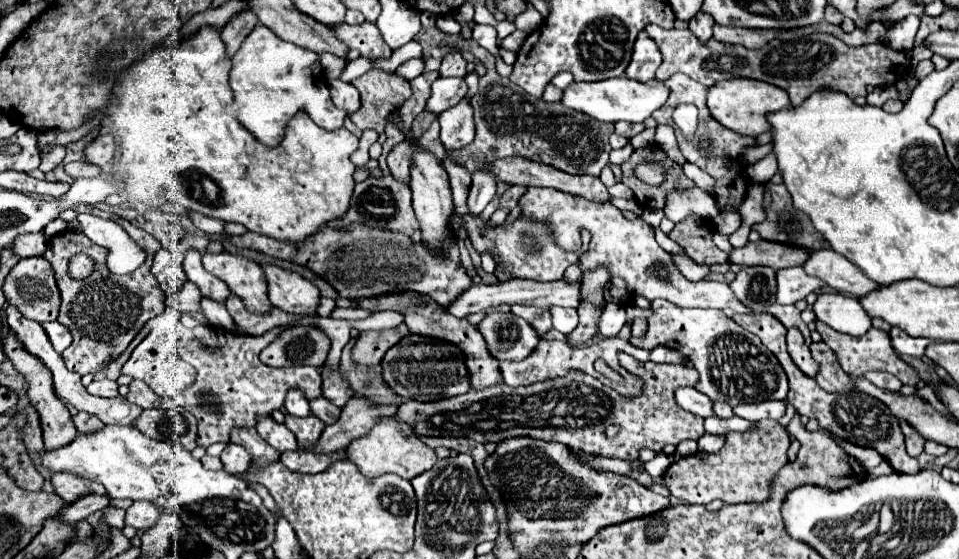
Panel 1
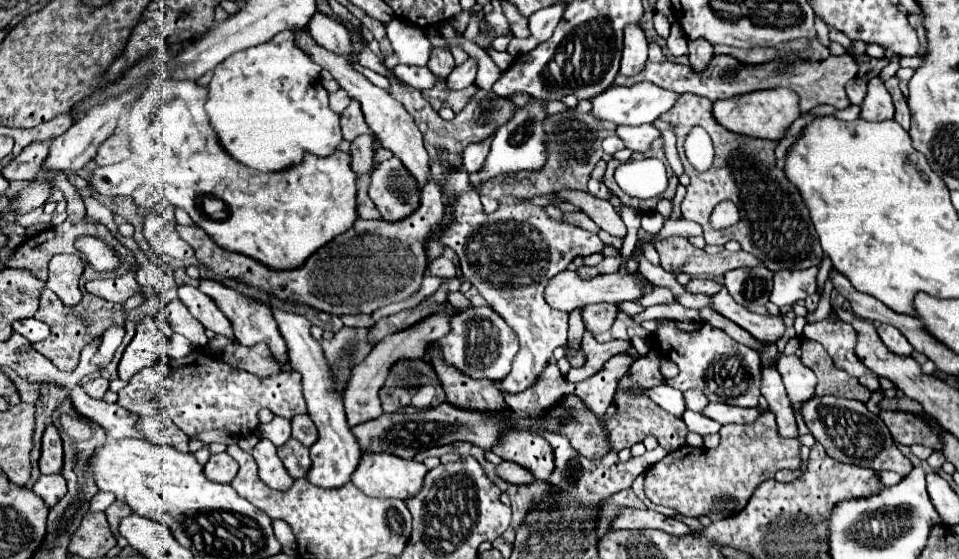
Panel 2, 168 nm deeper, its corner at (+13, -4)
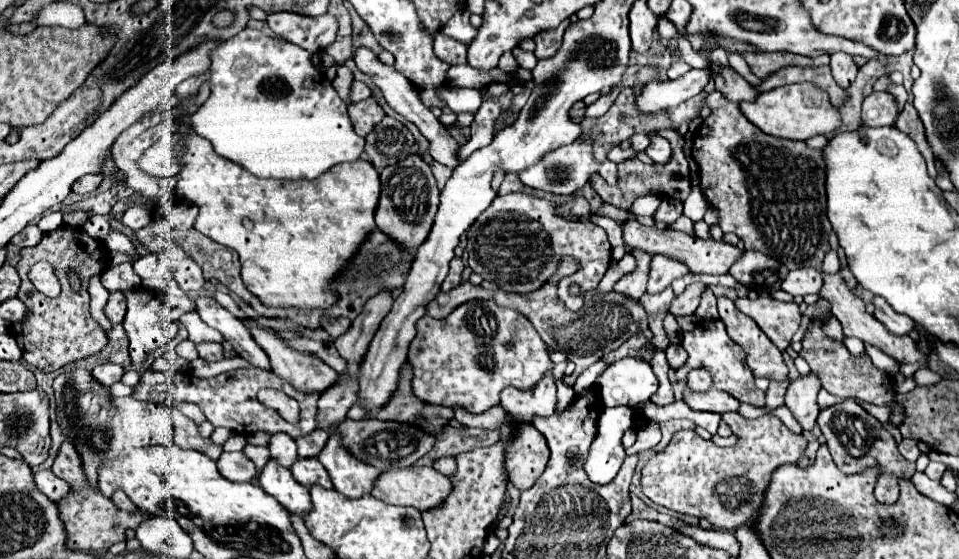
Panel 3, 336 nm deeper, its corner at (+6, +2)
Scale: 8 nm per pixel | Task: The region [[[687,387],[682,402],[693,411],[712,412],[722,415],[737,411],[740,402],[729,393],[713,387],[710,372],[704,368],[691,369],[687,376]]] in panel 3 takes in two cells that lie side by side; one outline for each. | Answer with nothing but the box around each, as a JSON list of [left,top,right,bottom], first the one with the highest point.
[[687,368,713,392],[682,386,740,415]]

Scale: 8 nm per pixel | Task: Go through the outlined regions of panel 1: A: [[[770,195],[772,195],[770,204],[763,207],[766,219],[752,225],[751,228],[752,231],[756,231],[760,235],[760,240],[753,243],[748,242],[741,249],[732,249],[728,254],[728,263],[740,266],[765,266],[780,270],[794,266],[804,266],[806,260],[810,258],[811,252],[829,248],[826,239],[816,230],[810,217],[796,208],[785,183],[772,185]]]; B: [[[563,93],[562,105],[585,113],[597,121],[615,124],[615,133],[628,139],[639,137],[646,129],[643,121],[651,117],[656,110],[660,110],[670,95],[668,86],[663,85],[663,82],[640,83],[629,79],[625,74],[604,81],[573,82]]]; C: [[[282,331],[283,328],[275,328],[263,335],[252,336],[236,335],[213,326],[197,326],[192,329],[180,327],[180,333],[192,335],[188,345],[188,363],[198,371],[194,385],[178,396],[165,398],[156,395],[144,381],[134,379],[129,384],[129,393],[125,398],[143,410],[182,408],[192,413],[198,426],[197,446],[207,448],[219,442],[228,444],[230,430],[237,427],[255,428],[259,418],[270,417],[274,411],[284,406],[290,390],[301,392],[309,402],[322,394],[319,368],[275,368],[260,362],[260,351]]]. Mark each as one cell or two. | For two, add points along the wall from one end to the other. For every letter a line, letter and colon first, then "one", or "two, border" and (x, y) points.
A: two, border (760, 239), (780, 242), (784, 245), (806, 249), (810, 252)
B: two, border (642, 123), (620, 120), (615, 124)
C: one

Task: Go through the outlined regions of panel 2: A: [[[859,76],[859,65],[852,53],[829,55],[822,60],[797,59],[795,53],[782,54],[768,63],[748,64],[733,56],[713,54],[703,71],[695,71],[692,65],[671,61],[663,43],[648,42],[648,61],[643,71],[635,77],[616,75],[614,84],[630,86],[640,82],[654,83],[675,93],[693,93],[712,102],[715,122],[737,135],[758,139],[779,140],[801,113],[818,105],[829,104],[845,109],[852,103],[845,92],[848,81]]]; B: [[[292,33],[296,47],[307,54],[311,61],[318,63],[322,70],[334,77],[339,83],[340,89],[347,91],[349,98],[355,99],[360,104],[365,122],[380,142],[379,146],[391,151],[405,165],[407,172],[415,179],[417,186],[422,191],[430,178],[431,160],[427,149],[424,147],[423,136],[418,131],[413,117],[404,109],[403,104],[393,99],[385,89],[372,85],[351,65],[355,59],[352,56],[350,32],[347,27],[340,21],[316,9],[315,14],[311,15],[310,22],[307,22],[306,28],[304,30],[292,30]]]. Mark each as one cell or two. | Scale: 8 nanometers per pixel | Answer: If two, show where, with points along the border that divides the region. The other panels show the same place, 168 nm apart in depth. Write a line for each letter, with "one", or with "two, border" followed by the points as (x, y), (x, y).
A: two, border (712, 102), (717, 98), (781, 86), (788, 87), (797, 95), (800, 113)
B: two, border (305, 28), (308, 34), (321, 46), (343, 55), (351, 62)

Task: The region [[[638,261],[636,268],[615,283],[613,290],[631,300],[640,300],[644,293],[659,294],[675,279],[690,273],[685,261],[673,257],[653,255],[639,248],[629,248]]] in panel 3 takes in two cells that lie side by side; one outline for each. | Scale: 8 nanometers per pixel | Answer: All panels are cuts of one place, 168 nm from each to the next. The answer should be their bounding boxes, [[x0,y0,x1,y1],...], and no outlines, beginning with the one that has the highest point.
[[613,248,653,300],[647,255,690,294]]

